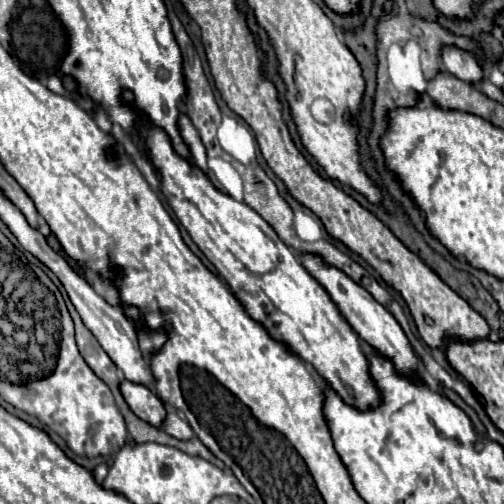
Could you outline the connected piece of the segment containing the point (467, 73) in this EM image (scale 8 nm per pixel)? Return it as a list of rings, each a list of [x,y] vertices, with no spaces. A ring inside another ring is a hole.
[[[448,46],[442,52],[442,60],[450,74],[454,74],[456,78],[460,78],[468,84],[480,84],[480,80],[486,78],[484,68],[478,64],[478,60],[470,52]]]

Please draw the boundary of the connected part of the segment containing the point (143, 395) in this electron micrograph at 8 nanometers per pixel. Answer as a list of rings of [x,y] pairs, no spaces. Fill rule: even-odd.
[[[122,380],[120,382],[120,392],[126,400],[126,404],[130,406],[130,410],[150,422],[152,426],[160,426],[164,416],[166,416],[166,410],[164,410],[164,404],[160,402],[160,398],[146,386],[142,384],[132,384],[130,380]]]

